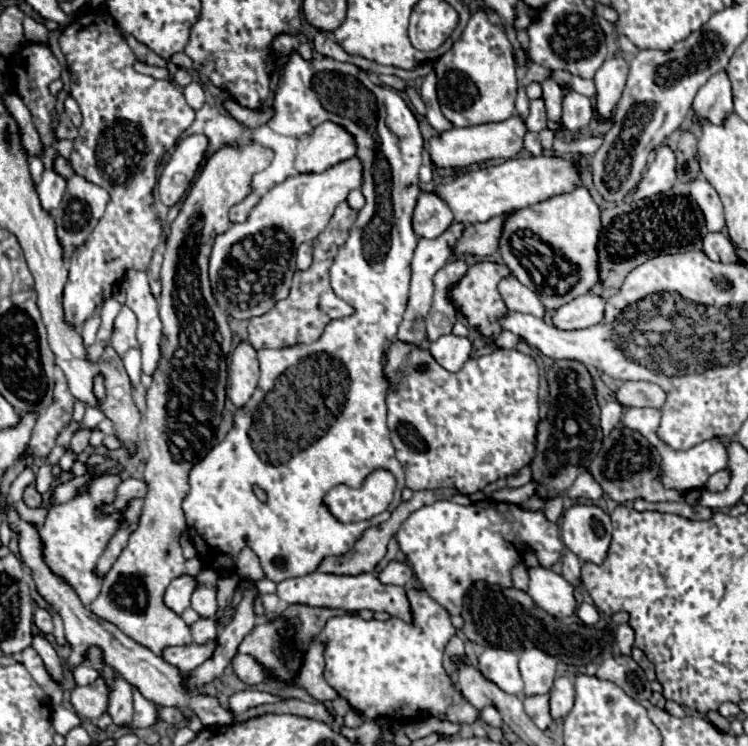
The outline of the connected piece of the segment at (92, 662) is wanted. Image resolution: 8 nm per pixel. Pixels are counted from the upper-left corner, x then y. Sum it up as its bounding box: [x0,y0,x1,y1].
[82,647,106,671]

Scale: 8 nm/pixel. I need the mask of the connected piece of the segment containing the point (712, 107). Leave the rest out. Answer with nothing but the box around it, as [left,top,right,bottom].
[694,71,732,123]

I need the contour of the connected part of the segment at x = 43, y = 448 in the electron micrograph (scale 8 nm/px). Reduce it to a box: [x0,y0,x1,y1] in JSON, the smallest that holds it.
[28,381,74,459]

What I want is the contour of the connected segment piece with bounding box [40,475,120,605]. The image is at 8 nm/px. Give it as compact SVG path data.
M102 475L90 481L86 493L76 495L72 501L64 505L52 507L48 511L44 527L40 529L40 537L44 541L46 563L50 565L54 573L64 577L74 587L74 591L78 593L84 605L90 605L100 593L102 579L94 575L94 565L98 557L102 555L102 551L106 549L112 535L116 533L116 529L120 527L120 521L116 519L116 515L108 515L102 519L96 517L96 507L100 503L110 503L114 499L114 491L118 485L120 485L118 475Z

